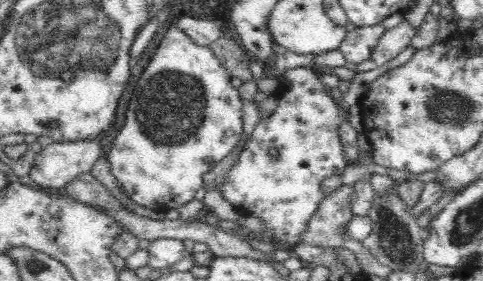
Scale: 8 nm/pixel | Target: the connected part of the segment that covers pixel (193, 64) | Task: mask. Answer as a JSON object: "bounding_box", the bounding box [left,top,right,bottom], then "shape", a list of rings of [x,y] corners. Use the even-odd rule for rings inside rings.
{"bounding_box":[106,20,243,212],"shape":[[[172,20],[172,24],[167,29],[164,37],[159,43],[154,55],[149,59],[147,67],[142,72],[136,88],[133,90],[133,96],[126,112],[127,119],[121,131],[119,131],[115,141],[111,145],[109,152],[106,153],[107,161],[111,167],[111,174],[120,183],[120,187],[124,189],[125,195],[141,207],[159,212],[167,212],[169,209],[179,209],[181,205],[189,203],[194,197],[195,192],[199,191],[203,184],[203,175],[213,169],[213,167],[221,160],[225,159],[237,143],[240,141],[243,134],[243,100],[237,89],[231,84],[231,76],[228,74],[223,65],[218,61],[218,57],[210,46],[197,45],[189,36],[185,35],[181,29],[177,27],[176,20]]]}

